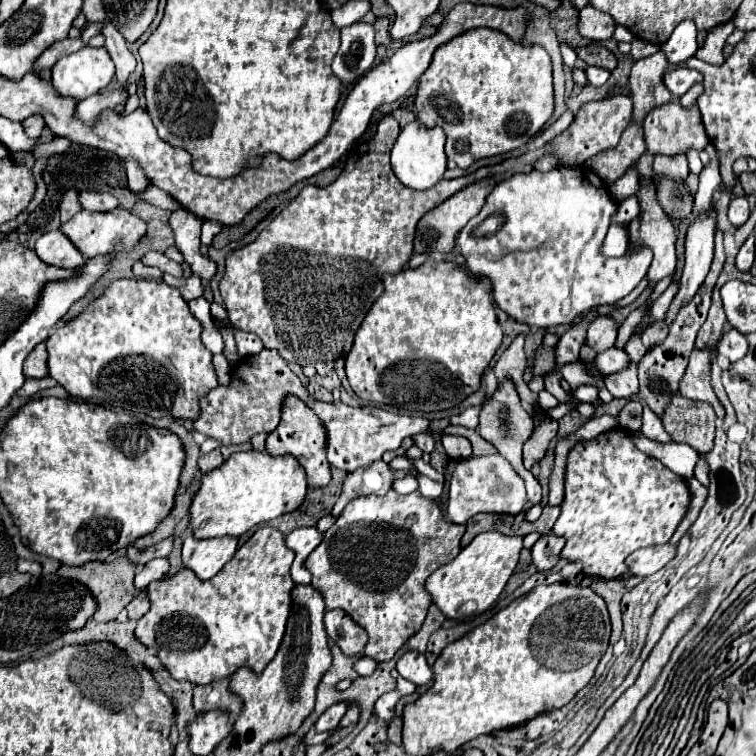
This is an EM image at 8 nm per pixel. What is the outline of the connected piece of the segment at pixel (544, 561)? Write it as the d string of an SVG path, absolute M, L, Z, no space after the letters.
M547 534L543 538L539 538L533 548L531 548L531 556L533 556L533 564L537 566L539 572L549 572L557 560L559 560L559 554L565 546L565 540L561 536L555 536L555 534Z

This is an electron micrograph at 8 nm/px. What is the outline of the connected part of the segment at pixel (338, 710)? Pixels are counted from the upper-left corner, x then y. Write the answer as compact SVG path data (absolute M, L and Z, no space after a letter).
M339 702L337 706L331 706L329 710L325 710L325 714L317 720L317 726L315 726L317 732L325 732L325 730L331 730L331 728L339 726L347 708L349 708L349 702Z

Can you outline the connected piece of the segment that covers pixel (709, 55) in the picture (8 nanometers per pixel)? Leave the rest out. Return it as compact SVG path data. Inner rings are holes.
M725 22L721 26L715 26L713 30L707 32L707 40L703 42L703 46L697 48L697 54L695 58L703 60L703 62L709 62L709 64L721 64L725 62L725 56L723 56L723 46L725 46L725 40L727 36L735 30L733 22Z

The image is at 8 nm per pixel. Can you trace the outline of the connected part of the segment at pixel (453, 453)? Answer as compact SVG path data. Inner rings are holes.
M443 436L441 444L443 444L447 456L453 458L453 460L467 460L467 458L471 458L471 452L473 452L471 442L467 438L463 438L463 436Z

